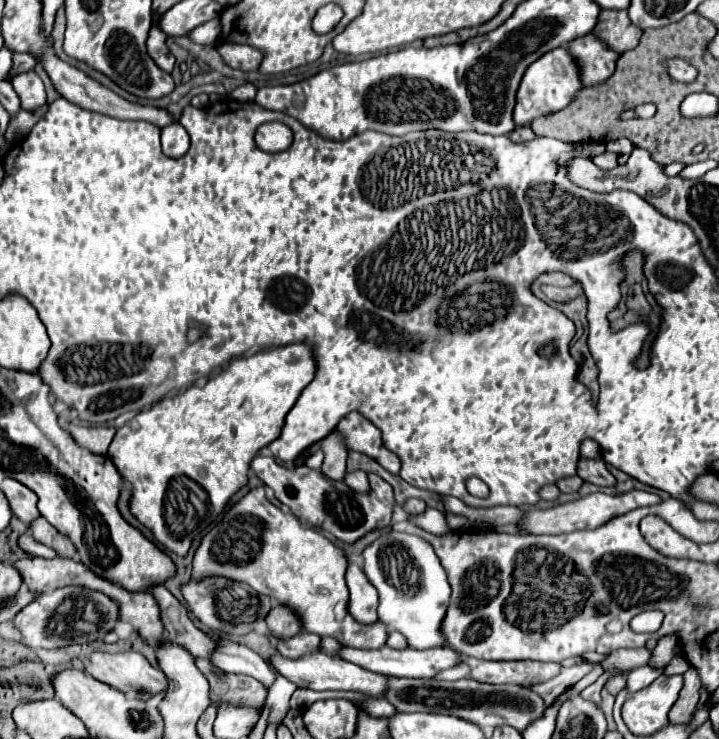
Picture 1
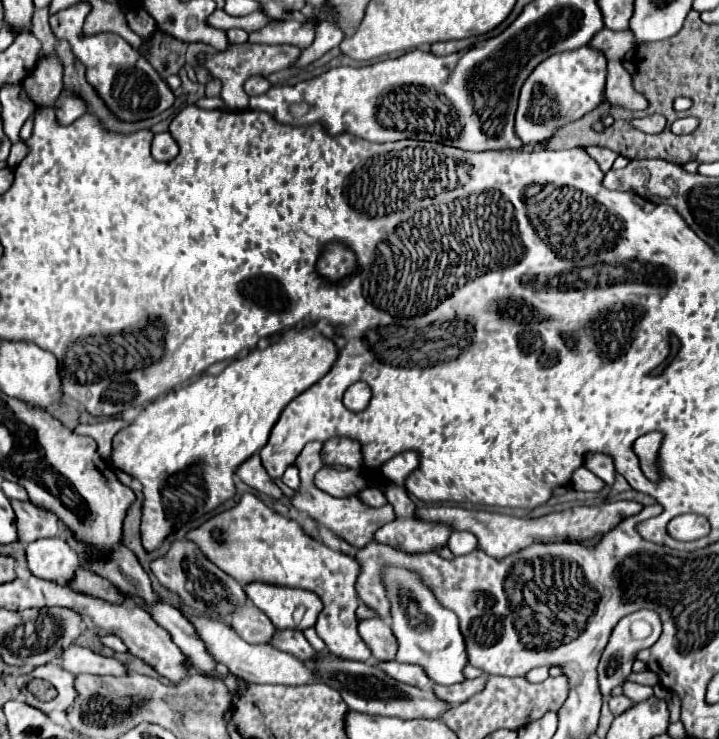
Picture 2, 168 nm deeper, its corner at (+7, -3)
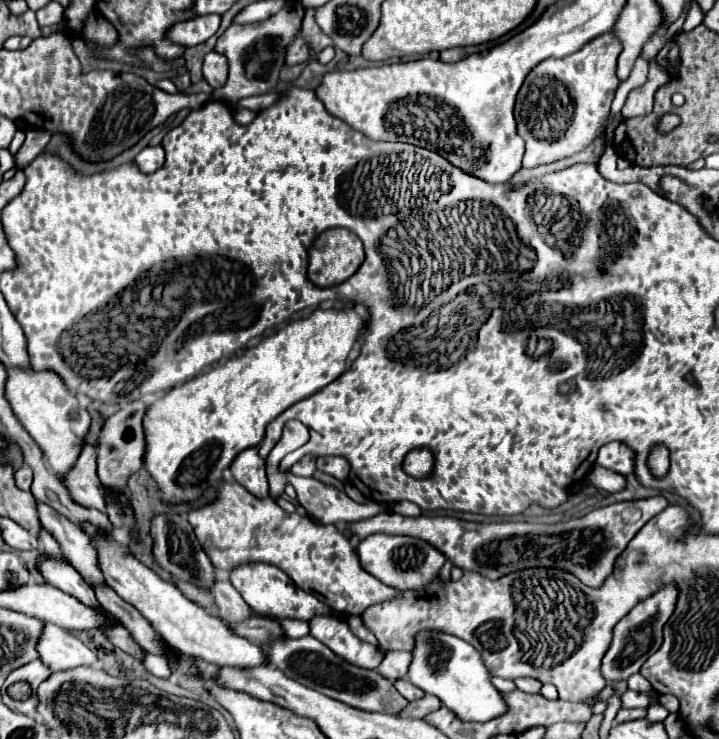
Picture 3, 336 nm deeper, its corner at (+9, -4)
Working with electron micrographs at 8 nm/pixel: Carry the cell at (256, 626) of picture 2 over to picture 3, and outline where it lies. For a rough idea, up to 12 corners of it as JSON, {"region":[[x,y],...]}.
{"region":[[216,569],[212,595],[226,623],[250,617],[250,607],[232,587],[228,573]]}

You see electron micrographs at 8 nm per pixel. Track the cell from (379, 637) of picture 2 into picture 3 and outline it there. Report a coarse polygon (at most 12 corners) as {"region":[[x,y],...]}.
{"region":[[388,651],[380,675],[404,679],[412,655],[406,651]]}

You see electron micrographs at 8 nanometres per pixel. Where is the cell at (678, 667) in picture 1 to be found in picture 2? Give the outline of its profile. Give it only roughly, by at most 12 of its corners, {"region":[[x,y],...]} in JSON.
{"region":[[652,670],[628,676],[628,680],[658,686],[658,674]]}

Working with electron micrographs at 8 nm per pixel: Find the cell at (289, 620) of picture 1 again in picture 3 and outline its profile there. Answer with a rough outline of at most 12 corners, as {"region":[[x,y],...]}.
{"region":[[242,563],[230,583],[252,611],[308,621],[328,605],[268,563]]}

